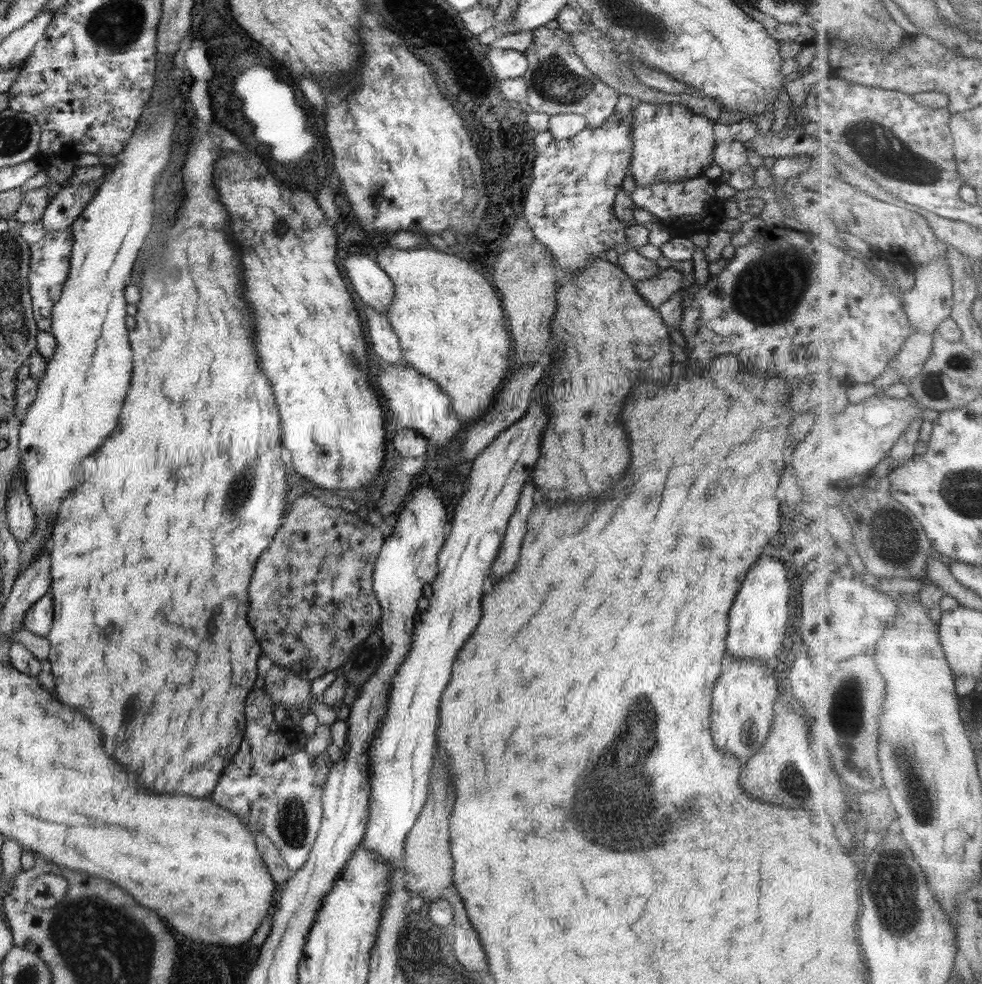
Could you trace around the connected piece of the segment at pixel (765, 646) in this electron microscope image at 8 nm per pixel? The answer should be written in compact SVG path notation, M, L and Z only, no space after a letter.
M760 556L746 574L728 615L728 634L725 640L727 657L755 658L770 664L772 658L782 650L790 610L788 610L788 562L784 563Z

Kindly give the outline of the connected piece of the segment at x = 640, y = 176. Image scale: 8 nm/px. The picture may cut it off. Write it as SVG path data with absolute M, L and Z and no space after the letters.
M640 101L634 104L631 113L633 139L629 170L637 186L700 177L713 163L712 154L717 143L712 129L714 123L709 119L668 102L650 104Z

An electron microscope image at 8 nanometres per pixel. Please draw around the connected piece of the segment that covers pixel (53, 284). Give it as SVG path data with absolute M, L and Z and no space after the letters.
M42 220L26 224L21 223L18 233L28 242L30 248L27 279L37 329L44 332L51 332L51 310L62 294L62 289L64 288L70 268L70 255L75 238L73 237L71 228L51 231L44 228Z

